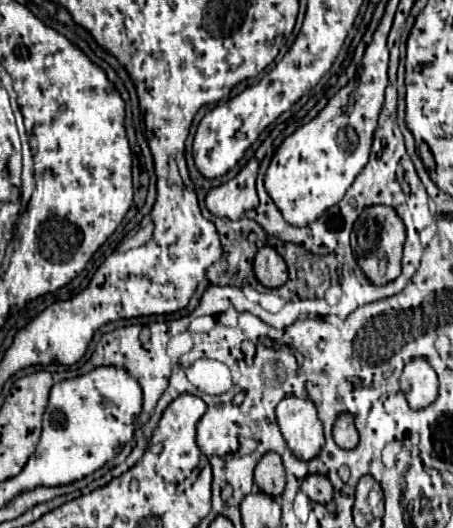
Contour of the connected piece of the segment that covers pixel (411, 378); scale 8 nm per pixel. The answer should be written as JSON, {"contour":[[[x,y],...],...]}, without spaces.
{"contour":[[[415,357],[405,365],[401,375],[401,391],[413,409],[433,403],[437,399],[437,385],[437,373],[423,357]]]}

